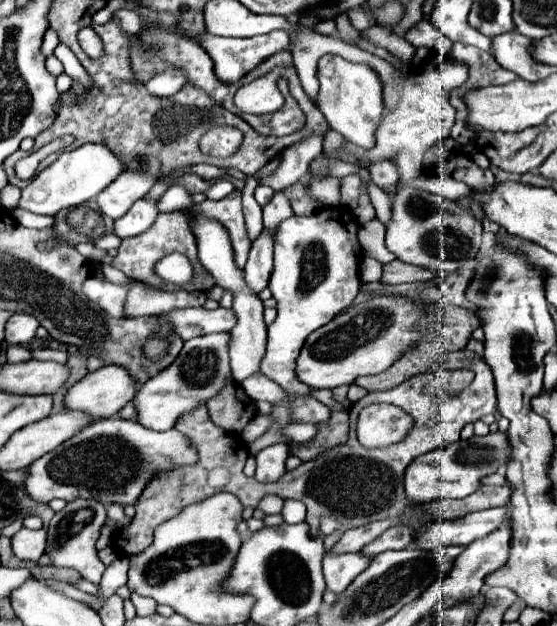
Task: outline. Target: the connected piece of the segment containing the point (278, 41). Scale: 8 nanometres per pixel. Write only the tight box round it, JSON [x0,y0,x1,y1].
[193,30,289,83]

